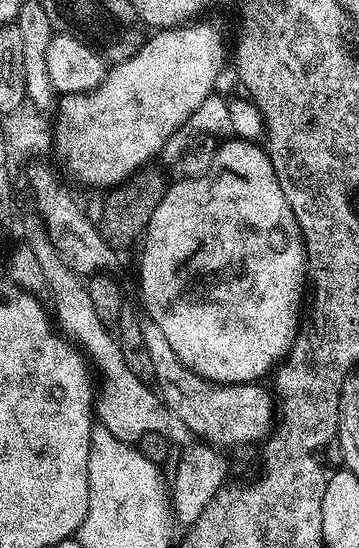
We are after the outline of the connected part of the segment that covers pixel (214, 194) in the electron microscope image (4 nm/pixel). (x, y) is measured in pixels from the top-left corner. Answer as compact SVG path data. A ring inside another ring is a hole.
M234 140L218 147L211 169L206 174L198 174L196 178L180 177L179 182L172 181L157 204L153 216L141 239L143 255L139 258L139 286L143 289L143 306L147 309L146 317L161 327L161 332L169 339L169 345L185 364L197 376L209 382L225 386L241 386L255 384L263 377L270 375L277 364L282 363L291 352L295 343L295 335L300 333L299 309L305 306L305 287L308 285L307 249L303 247L303 236L297 220L293 216L293 208L289 208L289 200L285 200L285 192L275 175L270 156L262 145L251 140Z

